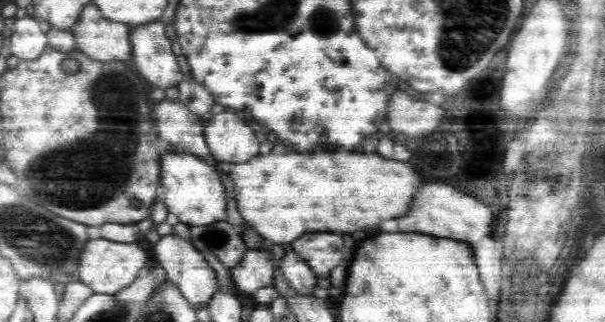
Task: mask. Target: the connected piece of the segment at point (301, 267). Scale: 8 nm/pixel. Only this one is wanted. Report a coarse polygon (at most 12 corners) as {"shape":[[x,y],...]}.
{"shape":[[278,249],[278,266],[295,293],[314,293],[316,277],[298,253]]}

